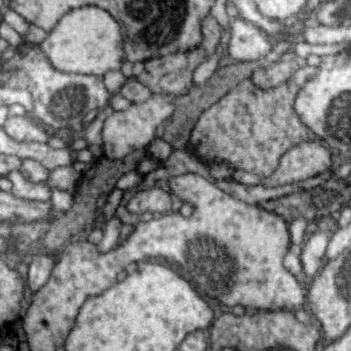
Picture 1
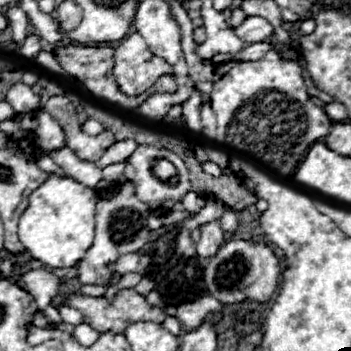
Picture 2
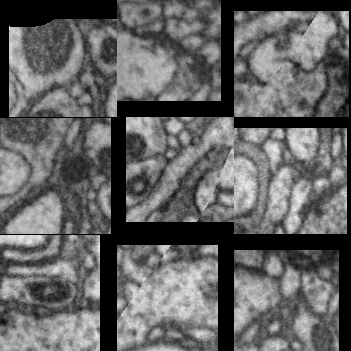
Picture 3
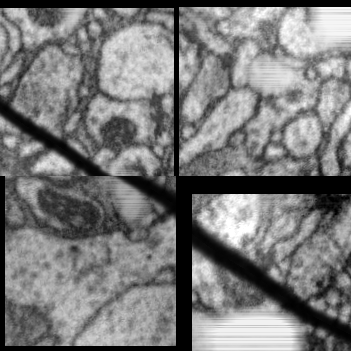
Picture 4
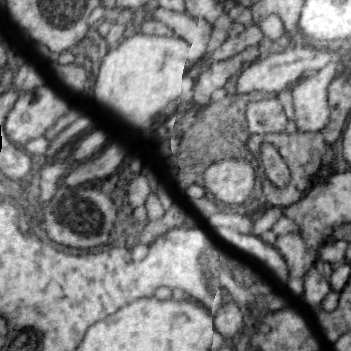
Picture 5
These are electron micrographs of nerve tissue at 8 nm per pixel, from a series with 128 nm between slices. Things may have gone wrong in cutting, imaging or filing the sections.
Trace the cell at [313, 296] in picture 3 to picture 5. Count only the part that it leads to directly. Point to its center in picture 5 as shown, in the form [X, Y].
[317, 288]

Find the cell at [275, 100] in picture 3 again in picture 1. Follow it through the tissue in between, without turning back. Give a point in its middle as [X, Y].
[250, 129]

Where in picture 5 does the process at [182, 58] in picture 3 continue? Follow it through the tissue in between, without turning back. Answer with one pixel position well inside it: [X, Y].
[215, 78]

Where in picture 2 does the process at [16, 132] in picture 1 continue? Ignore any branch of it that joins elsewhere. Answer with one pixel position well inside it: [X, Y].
[127, 307]

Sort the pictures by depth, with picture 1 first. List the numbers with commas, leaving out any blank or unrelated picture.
1, 2, 5, 4, 3

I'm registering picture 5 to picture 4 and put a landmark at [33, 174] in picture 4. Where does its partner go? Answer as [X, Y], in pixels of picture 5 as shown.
[50, 177]

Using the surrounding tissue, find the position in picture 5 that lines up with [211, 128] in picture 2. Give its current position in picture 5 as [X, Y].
[234, 228]

